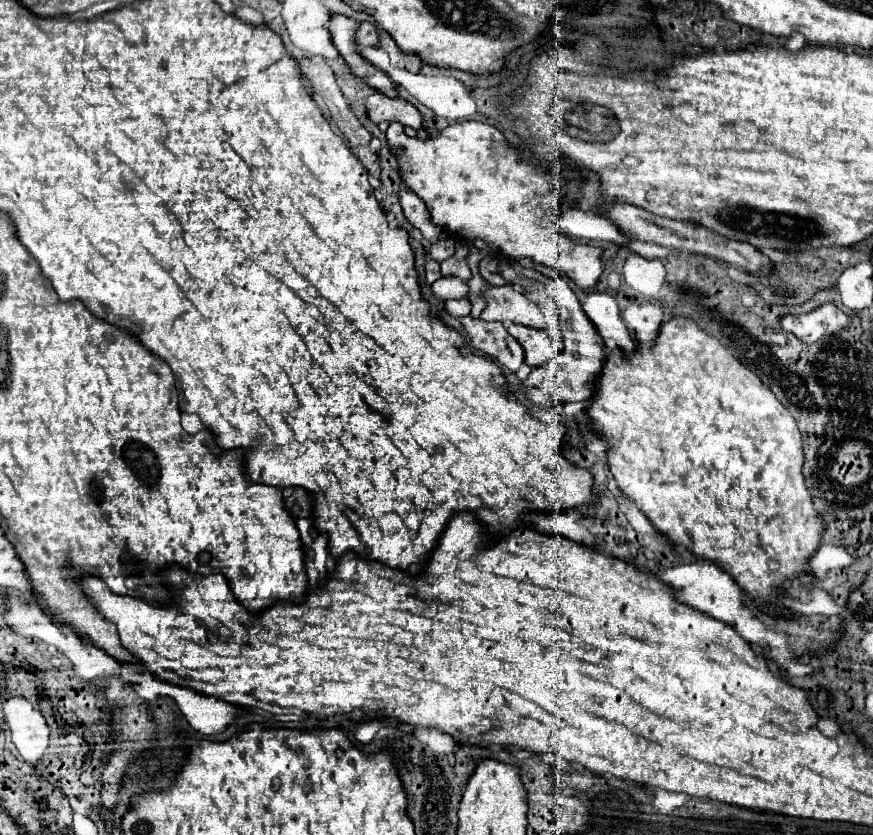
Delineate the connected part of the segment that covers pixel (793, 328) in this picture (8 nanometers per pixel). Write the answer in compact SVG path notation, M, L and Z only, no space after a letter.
M820 306L810 314L802 314L802 316L784 316L780 320L782 328L790 334L794 334L798 340L810 344L816 342L818 338L822 338L824 334L836 334L840 328L846 328L850 324L850 318L844 318L844 322L838 322L838 318L834 316L832 306Z

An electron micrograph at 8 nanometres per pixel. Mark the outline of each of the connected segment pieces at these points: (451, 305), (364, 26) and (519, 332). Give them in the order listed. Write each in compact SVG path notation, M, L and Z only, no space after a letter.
M460 298L460 300L446 300L446 310L448 310L452 316L456 316L456 318L470 314L470 308L472 308L472 304L470 304L470 300L468 300L468 298Z
M362 22L356 34L360 46L378 46L378 28L370 22Z
M506 324L506 330L522 344L526 364L530 368L544 366L550 362L558 352L562 352L562 336L550 334L546 330L536 330L520 324Z

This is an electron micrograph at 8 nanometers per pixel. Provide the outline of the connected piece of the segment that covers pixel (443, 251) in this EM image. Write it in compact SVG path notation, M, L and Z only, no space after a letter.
M442 238L436 244L432 244L432 248L430 248L430 258L438 260L438 262L450 258L452 254L454 254L454 240L452 238Z

